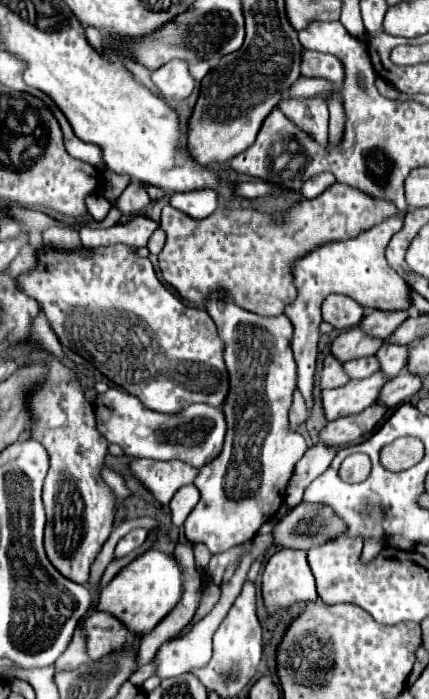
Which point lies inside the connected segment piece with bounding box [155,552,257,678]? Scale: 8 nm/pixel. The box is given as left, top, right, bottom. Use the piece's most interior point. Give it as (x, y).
(193, 650)

